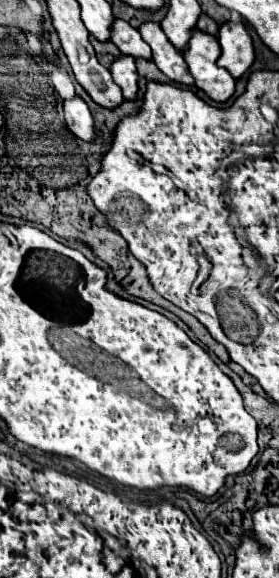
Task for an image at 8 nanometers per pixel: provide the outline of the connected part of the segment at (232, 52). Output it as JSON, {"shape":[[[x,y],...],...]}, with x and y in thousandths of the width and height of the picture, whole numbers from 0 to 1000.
{"shape":[[[806,38],[785,45],[785,76],[792,76],[792,97],[778,104],[785,114],[814,118],[835,135],[871,131],[885,118],[907,111],[907,76],[900,62],[885,59],[885,48],[871,38]]]}

